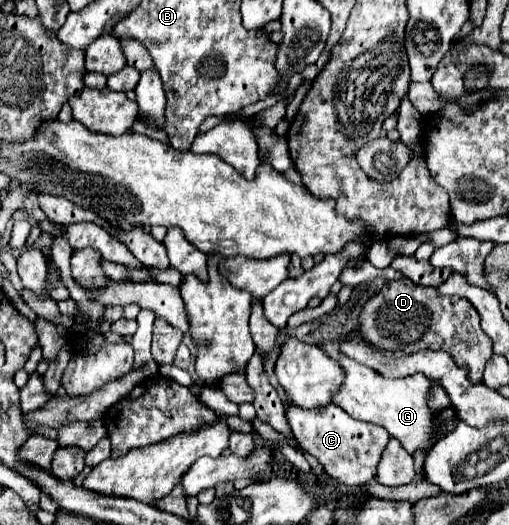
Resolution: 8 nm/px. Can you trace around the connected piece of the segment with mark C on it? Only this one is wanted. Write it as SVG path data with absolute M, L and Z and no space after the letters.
M330 403L324 409L300 409L298 405L290 405L286 409L286 419L292 427L294 437L298 439L300 447L312 453L328 475L338 479L346 485L364 485L376 477L376 465L380 455L390 439L386 429L380 425L368 425L364 421L356 421L344 413L338 405Z

